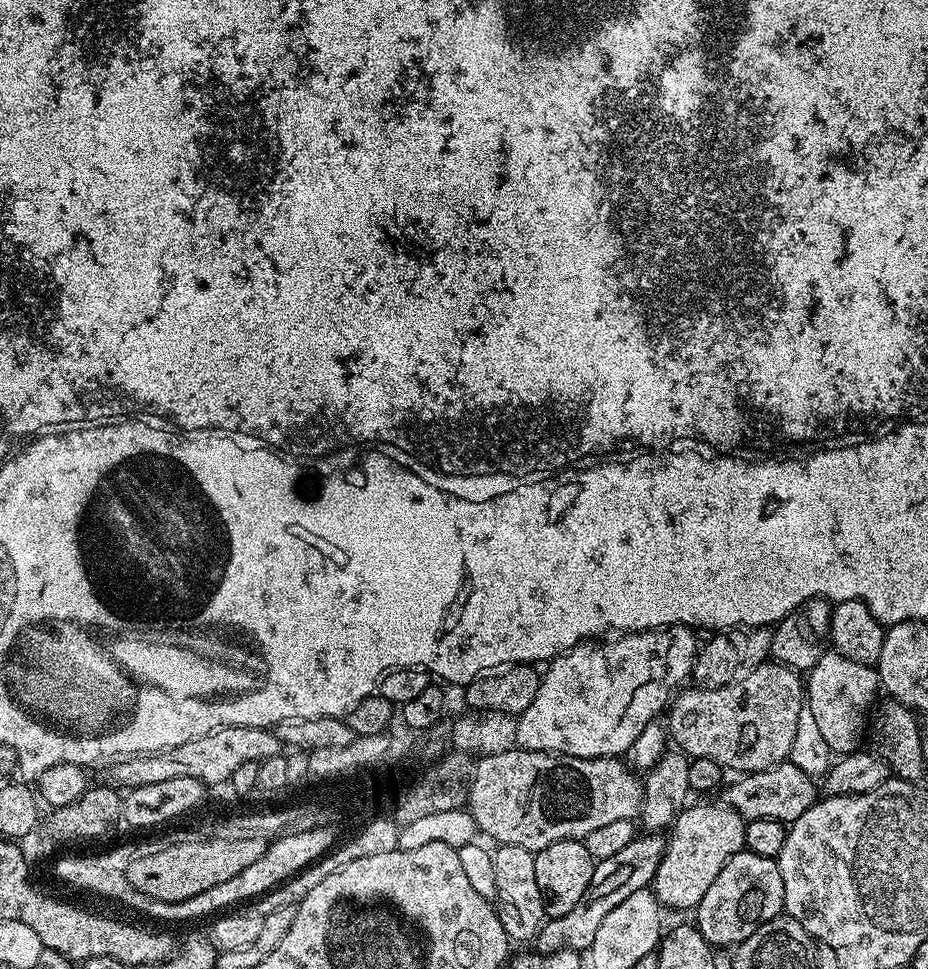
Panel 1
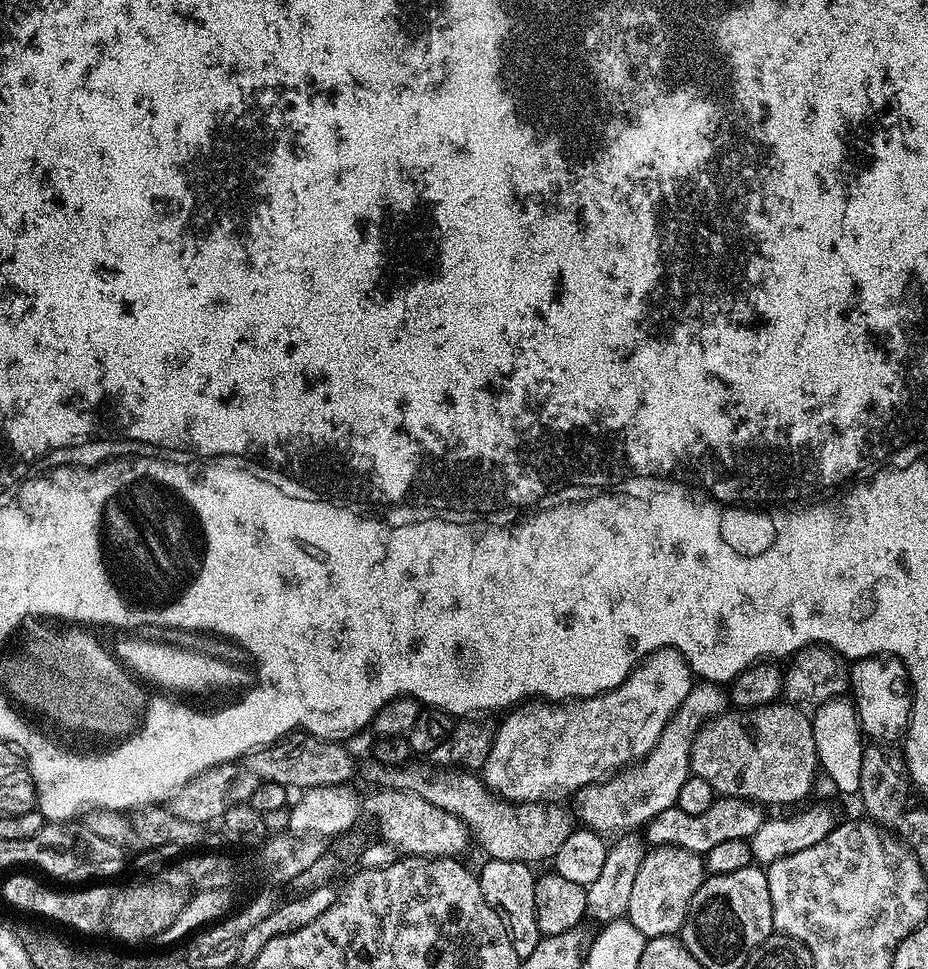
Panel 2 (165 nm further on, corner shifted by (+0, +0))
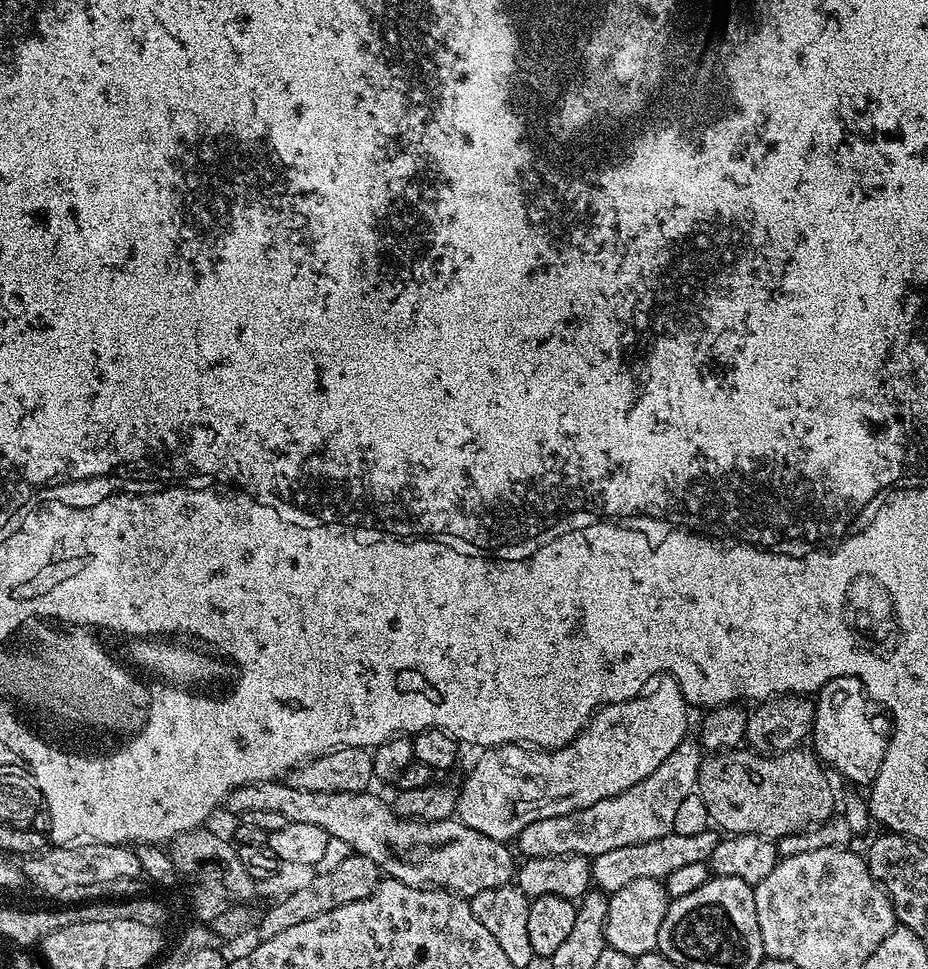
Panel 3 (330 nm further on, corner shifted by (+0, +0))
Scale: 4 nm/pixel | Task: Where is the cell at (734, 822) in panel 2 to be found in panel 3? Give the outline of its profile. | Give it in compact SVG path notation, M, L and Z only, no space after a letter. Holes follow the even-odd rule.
M715 831L702 834L678 834L667 832L662 838L654 838L650 842L638 842L634 846L618 846L618 850L606 850L606 854L598 854L592 861L592 884L605 894L614 893L634 882L634 878L654 878L663 881L671 872L679 870L689 862L705 862L711 857L718 843Z

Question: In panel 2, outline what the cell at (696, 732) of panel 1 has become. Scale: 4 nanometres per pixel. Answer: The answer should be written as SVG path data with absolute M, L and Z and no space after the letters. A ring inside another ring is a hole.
M773 702L761 708L729 710L708 721L694 738L691 775L706 778L720 796L740 796L744 800L755 800L761 806L798 803L811 788L813 790L818 776L814 730L809 713L804 712L807 711L803 707L791 702Z

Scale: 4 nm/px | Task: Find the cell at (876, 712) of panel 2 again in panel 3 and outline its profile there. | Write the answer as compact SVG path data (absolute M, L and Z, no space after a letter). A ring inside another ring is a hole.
M853 676L834 678L820 687L814 703L816 713L812 719L810 740L816 743L816 755L829 769L837 768L846 779L864 786L871 785L888 749L889 733L885 725L883 728L878 721L872 720L873 709L868 693L864 691L864 683Z

